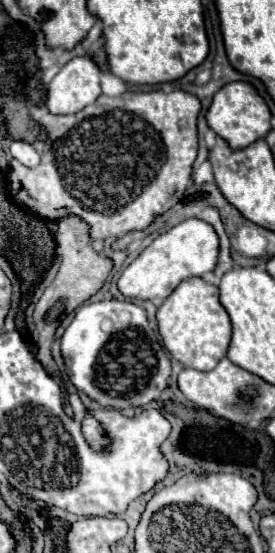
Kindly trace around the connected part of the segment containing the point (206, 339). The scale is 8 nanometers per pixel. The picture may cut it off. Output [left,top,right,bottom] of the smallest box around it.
[156,277,232,371]

